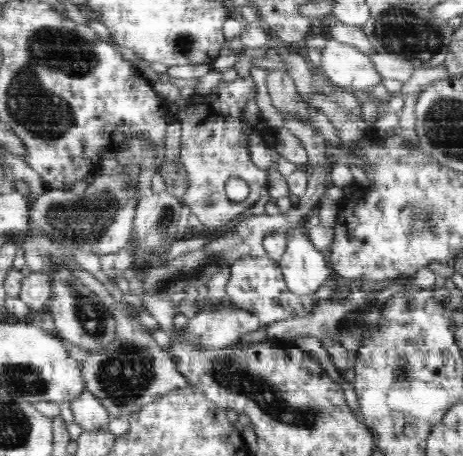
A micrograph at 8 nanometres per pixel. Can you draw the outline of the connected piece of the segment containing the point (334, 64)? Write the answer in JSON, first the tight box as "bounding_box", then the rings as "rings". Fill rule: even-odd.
{"bounding_box":[321,39,383,92],"rings":[[[327,39],[321,50],[321,68],[328,80],[353,92],[370,92],[383,82],[372,59],[355,46]]]}

